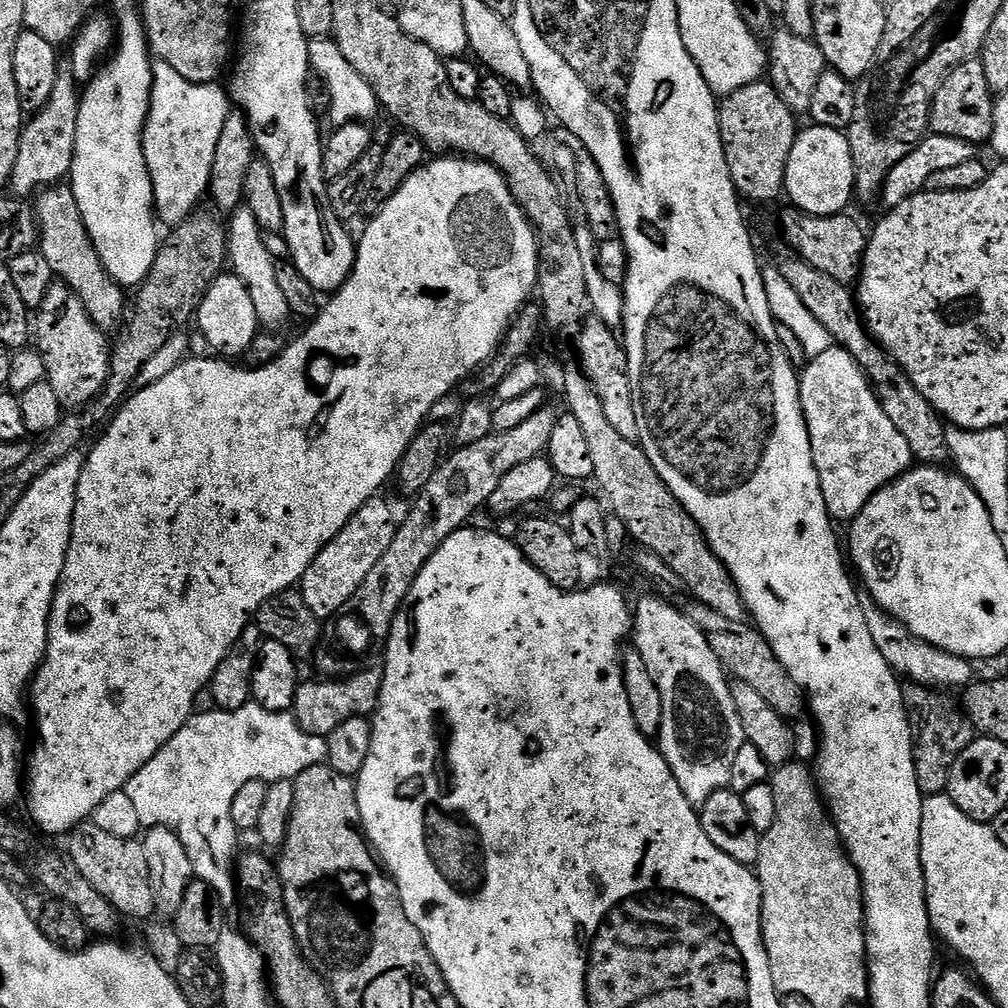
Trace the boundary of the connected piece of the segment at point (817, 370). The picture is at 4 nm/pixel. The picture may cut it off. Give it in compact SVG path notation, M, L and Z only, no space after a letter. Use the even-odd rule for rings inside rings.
M829 346L826 354L811 357L799 373L799 378L800 401L810 434L810 450L814 466L818 470L822 498L826 498L826 510L832 515L833 521L851 522L862 510L862 506L866 506L866 502L870 502L870 498L878 494L878 490L882 490L913 467L912 451L906 438L898 434L894 422L886 418L886 410L882 410L880 400L864 369L858 366L858 362L854 362L854 358L844 348Z

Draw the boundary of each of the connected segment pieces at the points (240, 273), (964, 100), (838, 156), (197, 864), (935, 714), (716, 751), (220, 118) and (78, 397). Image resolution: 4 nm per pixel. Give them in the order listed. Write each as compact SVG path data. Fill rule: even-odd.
M241 206L227 217L228 230L228 264L231 271L250 290L250 302L254 302L256 323L261 329L269 332L280 332L293 319L290 306L278 287L274 266L277 260L266 250L262 242L264 229L258 226L258 218L254 218L253 211L246 206Z
M973 58L962 62L952 73L944 77L942 86L932 99L930 128L935 135L958 138L965 140L967 144L980 146L983 140L984 143L991 141L995 113L994 93L986 82L984 61Z
M819 126L797 131L784 179L784 192L792 199L791 207L815 216L838 216L848 203L853 203L855 190L856 171L847 135L839 128Z
M250 702L233 712L217 710L210 714L193 714L189 716L188 721L182 726L182 730L178 730L178 734L174 734L174 738L170 738L170 742L166 742L166 746L162 746L162 750L158 750L158 754L154 754L154 758L150 758L150 762L146 762L146 766L142 766L142 770L138 770L138 774L134 774L134 778L130 778L130 782L122 790L128 795L130 802L134 802L134 807L138 809L140 823L145 829L169 828L170 831L178 834L182 846L186 846L186 852L190 854L193 877L206 882L206 886L210 886L216 891L216 895L220 898L220 903L228 906L231 905L231 900L238 896L238 880L234 875L238 868L238 851L236 852L236 836L238 837L238 832L232 826L232 807L238 790L242 790L242 786L246 786L246 782L251 780L264 780L268 785L277 784L279 780L295 781L296 777L302 774L302 770L310 770L310 766L323 764L327 759L327 739L322 736L309 736L308 731L297 722L295 715L291 711L271 712L262 706L258 706L255 702Z
M911 682L903 685L904 689L904 709L908 715L908 724L912 727L912 753L914 754L914 770L918 778L918 786L925 797L938 796L947 793L950 782L950 770L954 770L954 762L958 762L958 754L970 746L970 742L977 739L978 733L972 726L972 721L966 715L963 707L956 704L947 696L944 691L935 687L924 688L921 684Z
M644 596L634 604L634 647L642 654L650 678L662 694L662 726L658 737L658 747L666 758L682 794L694 806L703 806L719 788L727 788L730 782L730 770L734 767L734 757L746 743L742 730L742 718L738 718L738 706L734 706L734 694L729 673L721 664L718 654L706 640L706 634L690 622L679 607L667 604L656 596ZM676 720L684 727L684 736L676 736Z
M157 63L152 69L152 105L148 111L148 121L144 127L144 157L146 158L146 166L148 173L152 179L152 189L154 190L154 198L156 199L156 215L161 225L175 226L181 224L182 221L188 219L193 212L197 211L200 195L209 191L212 182L212 167L214 166L214 150L218 150L218 138L222 134L222 126L226 122L226 118L230 114L230 96L227 91L220 89L219 83L215 84L195 84L186 78L182 78L182 74L178 74L178 70L174 70L174 66L169 64Z
M54 282L50 290L46 290L46 298L42 298L39 308L34 312L34 348L39 352L44 363L44 375L50 386L58 393L58 402L62 402L65 410L83 410L95 401L103 392L112 373L112 350L107 340L105 329L100 328L86 314L86 306L82 306L82 298L74 294L65 284Z

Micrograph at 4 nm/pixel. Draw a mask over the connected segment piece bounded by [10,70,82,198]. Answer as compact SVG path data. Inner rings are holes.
M71 70L61 71L54 82L50 102L25 123L20 133L20 153L14 162L10 192L16 198L32 198L63 181L71 173L78 134L81 89Z

